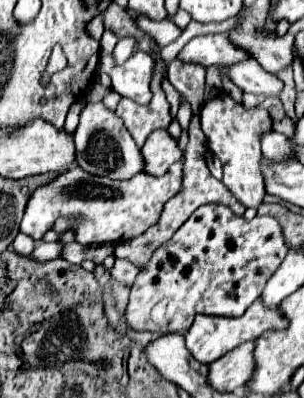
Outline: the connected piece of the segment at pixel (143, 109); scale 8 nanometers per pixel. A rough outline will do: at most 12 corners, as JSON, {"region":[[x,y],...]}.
{"region":[[156,65],[152,101],[122,97],[116,113],[142,147],[156,129],[166,129],[172,115],[160,87],[164,67]]}

